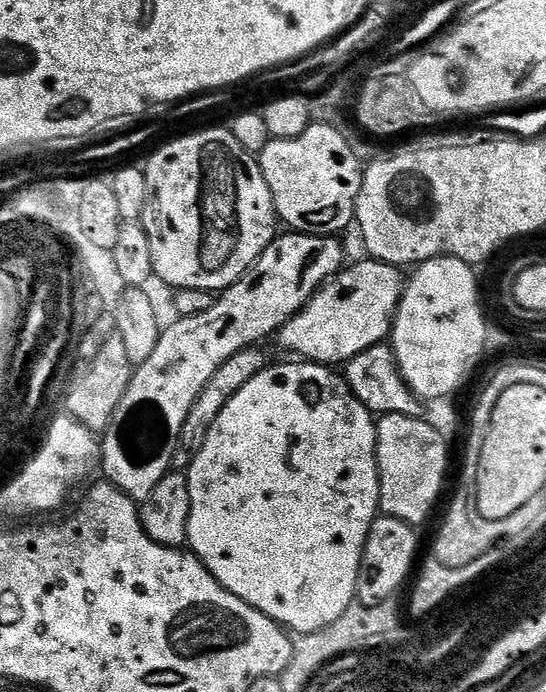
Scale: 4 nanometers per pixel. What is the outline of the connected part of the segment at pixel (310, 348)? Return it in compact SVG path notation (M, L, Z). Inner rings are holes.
M364 258L361 264L349 263L347 267L336 273L331 280L328 281L324 287L316 291L315 294L310 298L310 302L302 311L298 313L294 318L290 318L284 325L281 326L278 333L278 339L280 339L280 344L288 352L293 352L293 357L303 358L305 361L311 362L313 364L323 364L325 366L340 366L347 365L348 361L353 360L358 354L362 354L362 350L370 350L370 346L375 344L383 344L389 339L390 333L392 331L392 321L396 319L396 311L400 305L400 299L404 293L404 286L406 283L406 276L397 265L394 264L383 264L380 260L373 260L371 258Z

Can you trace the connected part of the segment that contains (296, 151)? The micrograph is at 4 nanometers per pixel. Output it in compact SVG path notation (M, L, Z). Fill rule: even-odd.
M313 122L305 132L298 134L298 138L272 139L259 152L260 169L266 178L266 186L270 186L277 217L283 223L285 220L291 231L309 232L311 236L336 236L343 228L353 227L358 194L362 190L364 168L356 157L355 150L348 145L348 138L345 133L330 126Z

